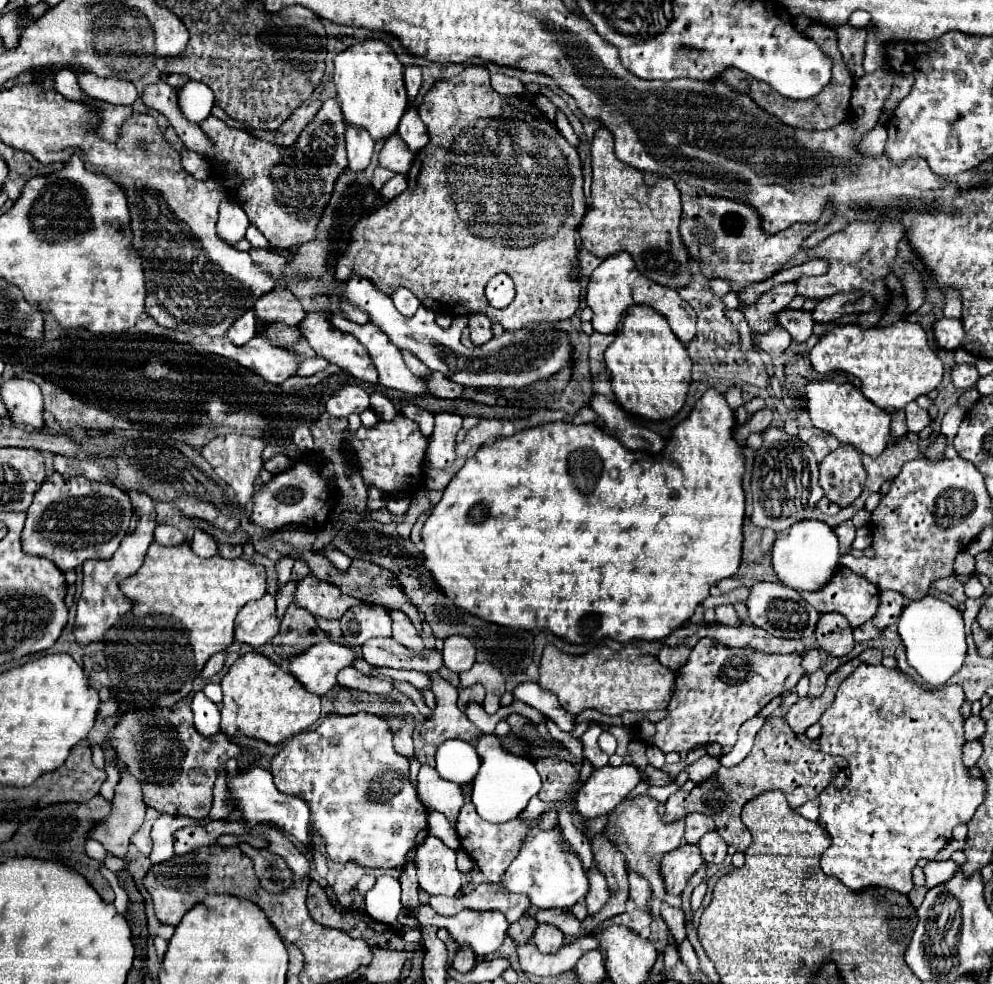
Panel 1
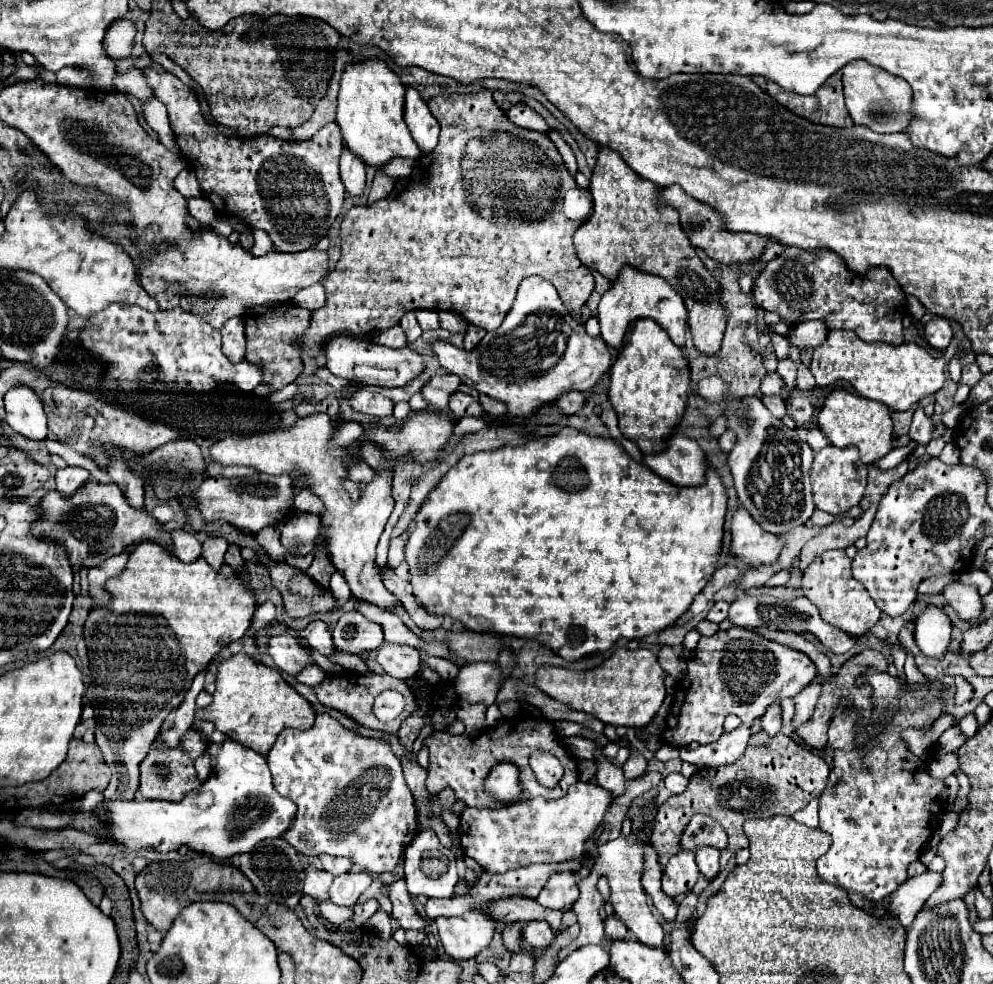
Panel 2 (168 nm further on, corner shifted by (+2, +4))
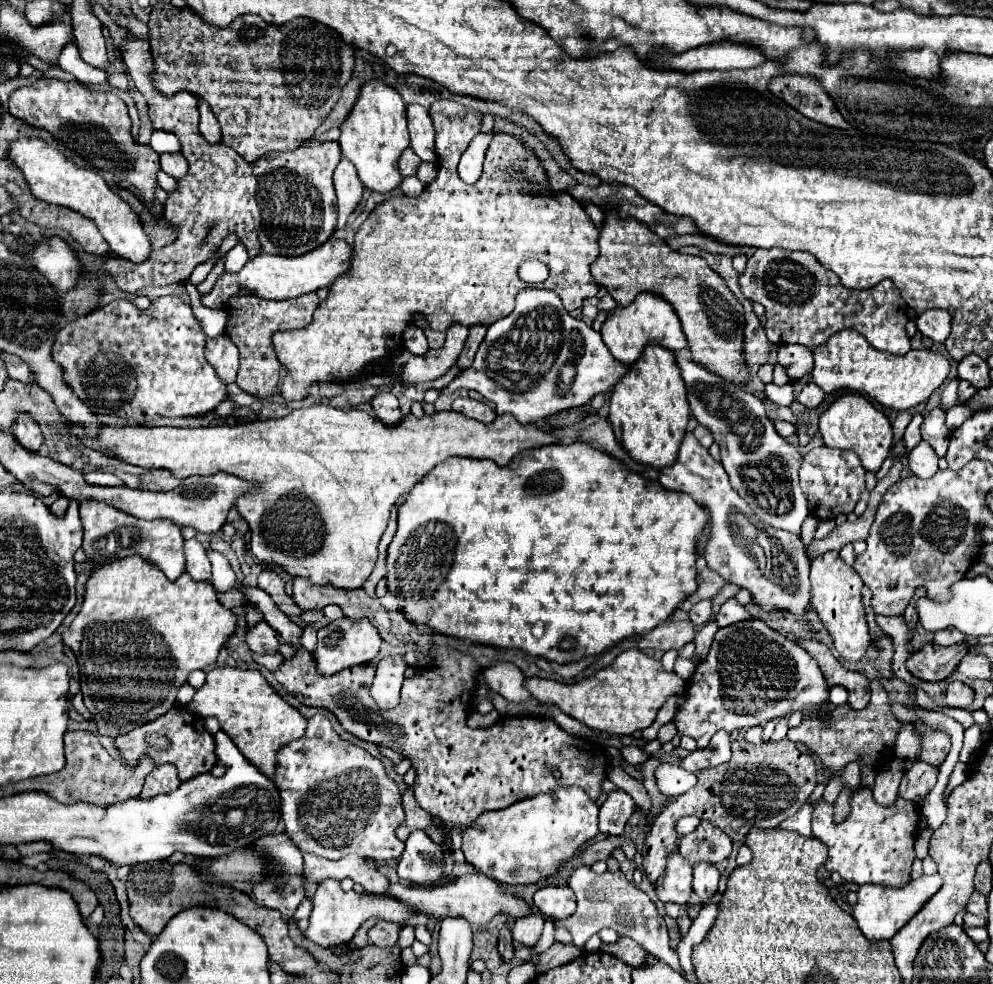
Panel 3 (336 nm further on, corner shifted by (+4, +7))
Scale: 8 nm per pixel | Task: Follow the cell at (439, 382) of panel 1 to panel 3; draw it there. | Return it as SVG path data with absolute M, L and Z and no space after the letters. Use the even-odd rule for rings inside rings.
M457 397L453 401L453 411L459 411L459 413L463 413L463 415L467 415L471 419L477 419L481 423L491 423L497 417L495 411L491 411L485 403L475 401L471 397Z

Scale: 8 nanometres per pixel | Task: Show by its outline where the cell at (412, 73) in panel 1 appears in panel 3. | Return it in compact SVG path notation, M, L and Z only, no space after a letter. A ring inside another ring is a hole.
M407 105L407 121L411 133L411 149L421 161L435 161L435 131L429 111L421 105Z

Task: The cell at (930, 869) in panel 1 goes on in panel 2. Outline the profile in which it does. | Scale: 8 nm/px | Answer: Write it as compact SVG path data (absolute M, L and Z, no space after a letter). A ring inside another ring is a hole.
M925 872L903 882L895 894L891 894L887 904L887 914L897 918L905 930L911 928L917 912L923 908L927 898L941 886L939 872Z

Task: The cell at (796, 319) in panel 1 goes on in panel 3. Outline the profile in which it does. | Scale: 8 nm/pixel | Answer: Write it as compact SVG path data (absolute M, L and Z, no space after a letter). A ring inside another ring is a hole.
M813 381L811 383L807 383L805 387L803 387L803 391L799 393L799 403L803 403L805 407L817 407L821 401L823 401L823 397L825 397L825 393L821 391L821 387L819 385L815 385Z

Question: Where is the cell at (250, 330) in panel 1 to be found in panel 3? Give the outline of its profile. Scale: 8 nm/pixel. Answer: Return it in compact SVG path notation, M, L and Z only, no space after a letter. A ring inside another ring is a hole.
M219 335L215 339L207 339L207 361L215 367L217 375L225 383L233 383L239 367L239 349L227 335Z

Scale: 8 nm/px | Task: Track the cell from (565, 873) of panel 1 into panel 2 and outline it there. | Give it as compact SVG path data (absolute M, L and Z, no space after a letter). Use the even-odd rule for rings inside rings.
M561 872L561 874L551 874L549 882L537 896L537 902L545 908L551 910L569 910L579 898L579 888L575 882L575 874Z

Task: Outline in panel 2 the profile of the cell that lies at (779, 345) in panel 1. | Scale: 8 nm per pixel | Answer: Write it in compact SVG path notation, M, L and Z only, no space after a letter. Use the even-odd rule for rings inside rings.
M781 360L777 372L781 374L781 378L785 380L785 388L791 394L795 390L795 378L797 378L797 364L791 360Z

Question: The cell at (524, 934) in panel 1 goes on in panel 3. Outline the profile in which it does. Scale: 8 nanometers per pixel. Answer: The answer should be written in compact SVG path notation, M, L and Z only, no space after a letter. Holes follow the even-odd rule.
M503 927L499 931L499 953L505 961L509 961L513 957L513 939L511 939L511 929Z

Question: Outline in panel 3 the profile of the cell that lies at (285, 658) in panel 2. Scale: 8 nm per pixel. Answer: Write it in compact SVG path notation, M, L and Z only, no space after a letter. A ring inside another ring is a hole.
M261 621L251 631L247 631L247 643L249 643L249 647L255 655L279 653L279 647L281 647L281 641L279 641L277 633L265 621Z

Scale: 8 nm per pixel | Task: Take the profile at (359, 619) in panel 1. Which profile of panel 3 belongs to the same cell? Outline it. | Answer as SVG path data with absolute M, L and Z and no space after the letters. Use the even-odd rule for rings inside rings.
M347 617L337 619L337 621L329 623L327 627L319 629L317 639L319 641L317 641L317 649L315 649L313 657L315 657L319 673L323 673L323 675L331 675L331 673L337 673L347 667L369 663L371 659L377 657L379 647L383 643L383 639L379 639L379 631L375 631L375 627L371 627L371 623L367 623L367 619L359 619L359 623L351 623L351 619L347 619Z

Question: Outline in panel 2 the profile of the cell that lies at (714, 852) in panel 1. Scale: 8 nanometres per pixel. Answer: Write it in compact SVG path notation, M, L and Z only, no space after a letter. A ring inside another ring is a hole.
M711 846L699 848L695 852L695 860L705 880L713 880L719 874L719 850L717 848L711 848Z

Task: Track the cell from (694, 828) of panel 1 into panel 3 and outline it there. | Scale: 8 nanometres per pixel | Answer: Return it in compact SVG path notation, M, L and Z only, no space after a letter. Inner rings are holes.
M701 821L693 833L687 833L679 839L679 853L691 863L699 861L717 863L731 853L731 839L713 823Z

